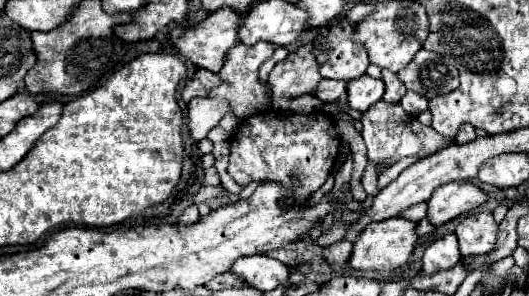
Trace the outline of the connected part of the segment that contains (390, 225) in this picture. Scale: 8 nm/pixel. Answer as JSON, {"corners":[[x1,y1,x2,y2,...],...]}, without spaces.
{"corners":[[401,216,387,218,387,220,381,220,381,222,373,222,363,230,361,238,357,238,355,248,353,248,353,258,349,260,349,266,357,268,357,270,391,272,391,270,401,268,401,266,405,266,409,262,417,240,419,240,417,222,405,220]]}

